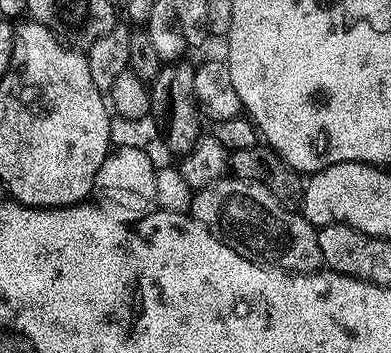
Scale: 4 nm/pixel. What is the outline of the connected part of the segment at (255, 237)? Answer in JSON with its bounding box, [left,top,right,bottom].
[189,175,323,275]

